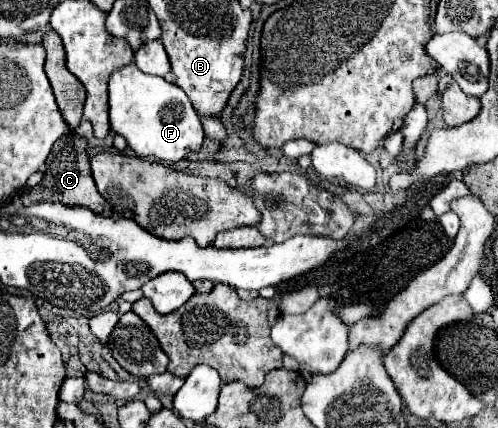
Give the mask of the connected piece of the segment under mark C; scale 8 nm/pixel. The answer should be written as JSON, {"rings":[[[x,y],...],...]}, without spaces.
{"rings":[[[73,130],[65,136],[61,136],[55,144],[53,150],[47,158],[47,172],[41,180],[39,186],[29,188],[27,196],[21,198],[25,206],[35,204],[35,202],[63,202],[63,204],[79,204],[79,206],[87,206],[91,208],[95,214],[103,214],[103,216],[111,216],[111,206],[107,204],[107,200],[103,200],[103,196],[97,192],[91,170],[89,170],[89,154],[87,154],[87,140],[73,134]]]}

